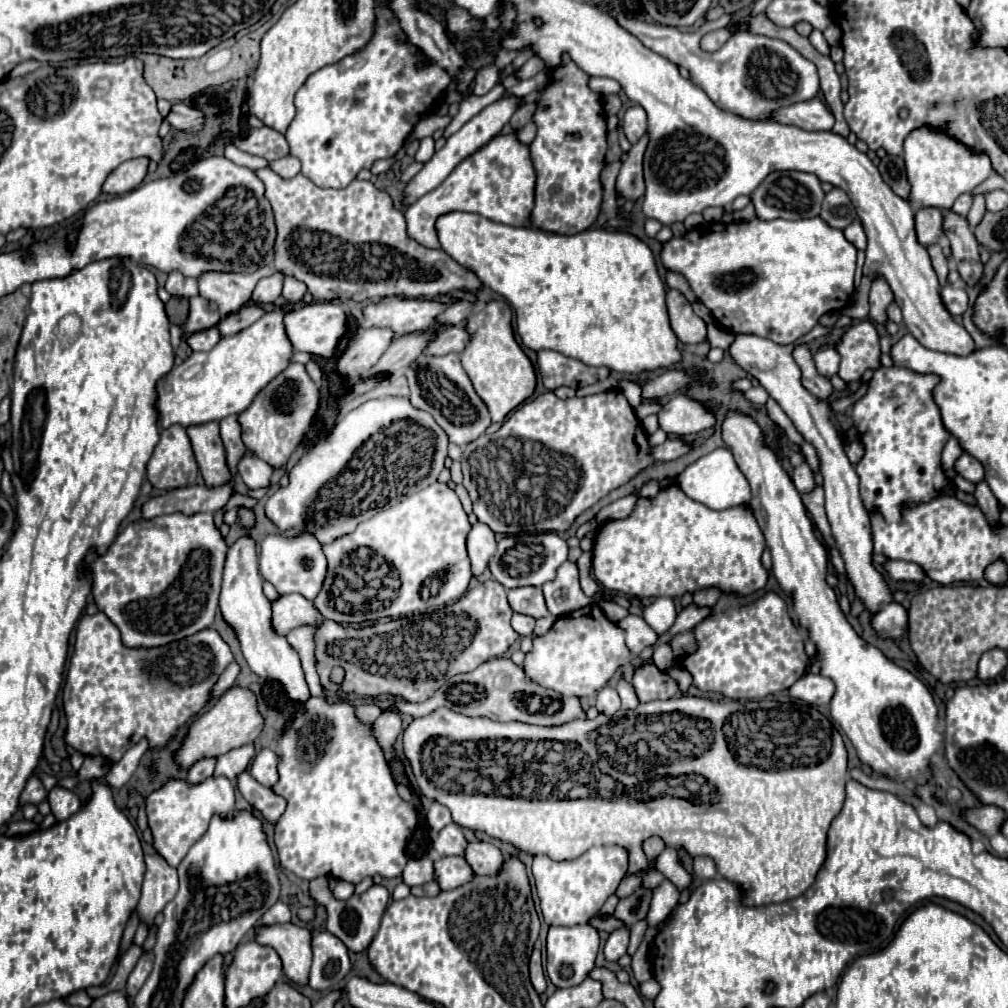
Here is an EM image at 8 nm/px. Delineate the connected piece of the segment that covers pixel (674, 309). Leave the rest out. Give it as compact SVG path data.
M677 289L667 293L667 309L671 317L671 327L681 343L703 343L707 341L707 325L691 309L691 303Z

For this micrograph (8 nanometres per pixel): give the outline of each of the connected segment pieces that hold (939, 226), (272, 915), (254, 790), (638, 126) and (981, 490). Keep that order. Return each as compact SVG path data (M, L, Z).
M917 209L915 211L915 229L921 245L933 245L943 235L943 211L941 209Z
M277 901L263 917L261 917L261 925L279 925L279 923L289 923L293 917L291 907L285 901Z
M241 773L237 777L237 785L239 791L243 793L243 797L247 799L247 803L269 823L277 823L279 817L285 813L287 801L277 795L273 789L259 785L249 773Z
M633 105L625 111L625 117L621 119L621 123L629 143L637 143L647 129L647 113L641 105Z
M985 481L977 483L975 499L977 499L979 509L985 513L987 523L991 527L999 527L999 507L997 507L997 499L995 499L995 495L991 493L991 489L989 489L989 485Z

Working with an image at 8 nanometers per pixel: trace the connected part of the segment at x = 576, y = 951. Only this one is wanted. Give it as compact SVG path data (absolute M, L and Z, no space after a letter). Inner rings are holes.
M573 925L573 927L551 927L547 935L547 977L559 987L575 987L579 985L589 971L595 967L595 957L599 951L599 933L589 925Z

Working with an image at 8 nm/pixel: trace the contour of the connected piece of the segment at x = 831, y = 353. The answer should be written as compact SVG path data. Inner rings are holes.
M833 345L821 347L819 353L815 353L813 361L815 361L815 367L817 367L819 375L823 375L827 379L831 379L839 369L839 353L835 351Z

